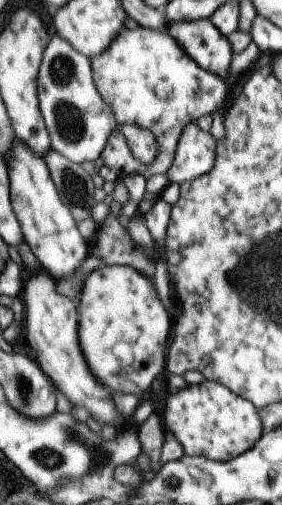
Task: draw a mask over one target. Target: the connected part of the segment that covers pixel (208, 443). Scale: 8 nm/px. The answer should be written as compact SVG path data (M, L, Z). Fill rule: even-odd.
M205 379L166 395L163 423L166 435L177 440L183 455L201 456L216 462L229 461L252 449L262 435L258 410L249 400L235 395L220 383Z

